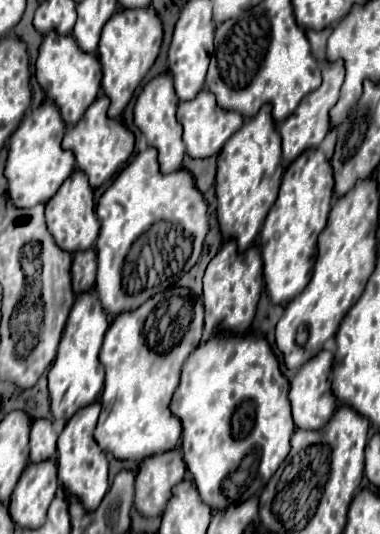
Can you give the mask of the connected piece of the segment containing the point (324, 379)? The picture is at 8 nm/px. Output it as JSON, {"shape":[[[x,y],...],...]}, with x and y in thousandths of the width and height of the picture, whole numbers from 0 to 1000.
{"shape":[[[845,655],[834,667],[808,674],[808,682],[797,682],[797,689],[787,689],[776,708],[766,712],[761,749],[766,749],[766,768],[771,768],[771,790],[782,801],[839,805],[882,772],[887,749],[882,742],[871,742],[871,712],[866,712],[871,682],[876,682],[876,663],[866,655]]]}

